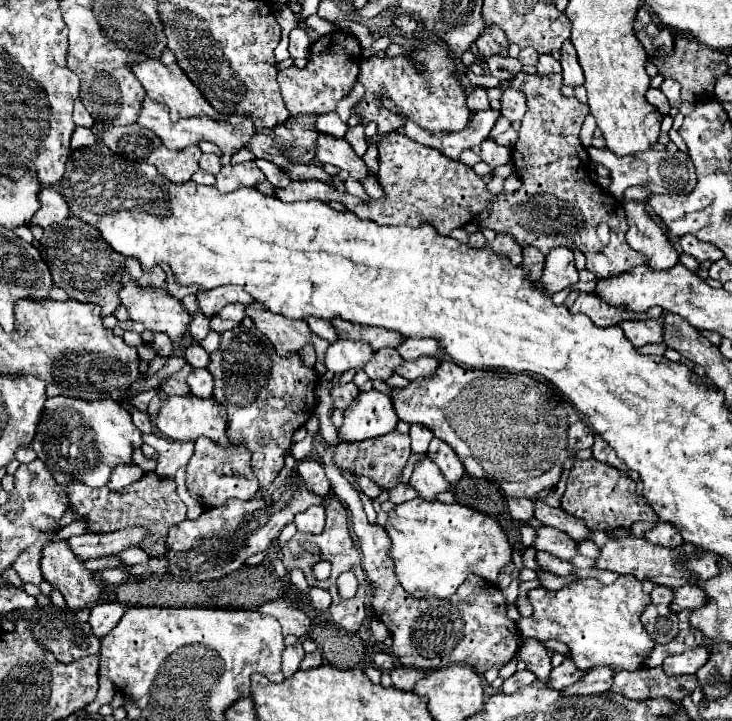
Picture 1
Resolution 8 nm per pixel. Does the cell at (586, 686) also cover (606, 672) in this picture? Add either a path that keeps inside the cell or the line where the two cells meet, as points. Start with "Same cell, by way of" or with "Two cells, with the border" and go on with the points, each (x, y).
Same cell, by way of (587, 682)

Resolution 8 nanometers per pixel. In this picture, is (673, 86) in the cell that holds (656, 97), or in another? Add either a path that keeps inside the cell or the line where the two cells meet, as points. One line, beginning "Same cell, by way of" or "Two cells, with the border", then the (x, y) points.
Two cells, with the border (660, 89), (662, 90), (662, 93), (664, 93), (664, 95), (666, 95), (666, 97), (668, 98), (671, 108)

